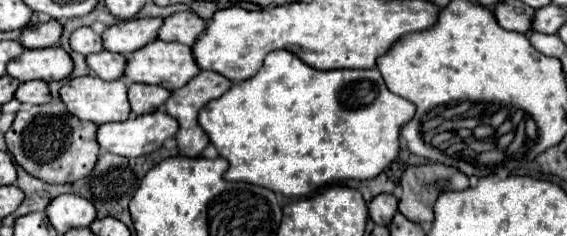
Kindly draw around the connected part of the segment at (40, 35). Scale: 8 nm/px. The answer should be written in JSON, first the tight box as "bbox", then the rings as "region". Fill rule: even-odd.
{"bbox":[19,20,63,50],"region":[[[51,20],[47,24],[35,24],[35,26],[25,28],[21,32],[19,42],[23,48],[29,48],[29,50],[49,48],[49,46],[57,44],[61,32],[63,32],[63,26],[57,20]]]}

